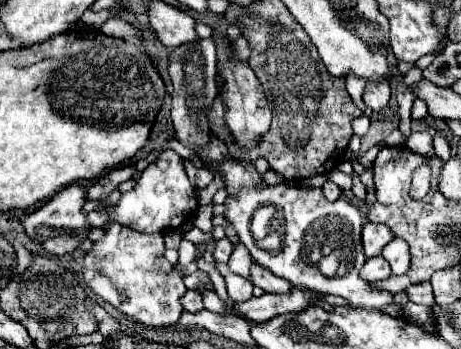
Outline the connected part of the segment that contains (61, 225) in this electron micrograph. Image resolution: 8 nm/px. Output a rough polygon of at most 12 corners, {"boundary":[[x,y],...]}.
{"boundary":[[69,185],[23,227],[51,255],[79,249],[91,225],[81,185]]}

